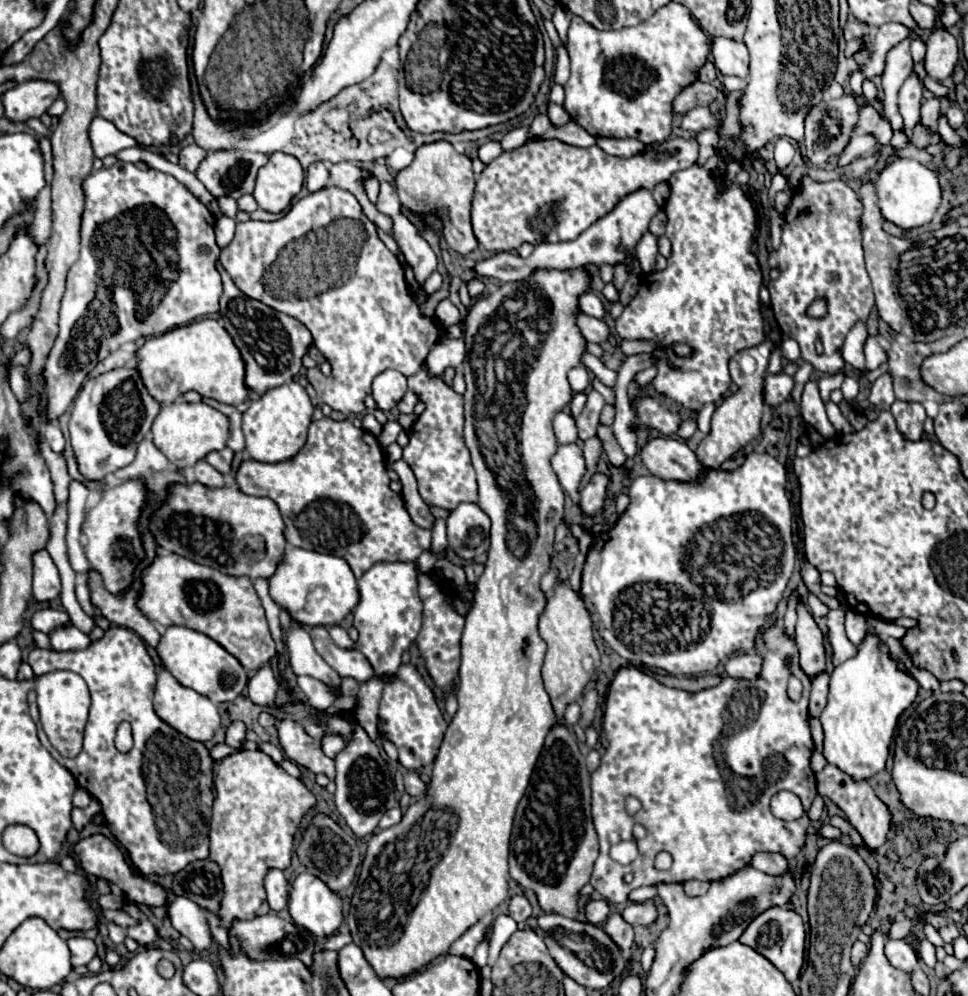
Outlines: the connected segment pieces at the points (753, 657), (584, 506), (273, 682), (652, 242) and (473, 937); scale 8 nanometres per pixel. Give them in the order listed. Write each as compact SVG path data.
M757 654L731 656L731 658L725 662L723 668L725 668L725 674L727 674L727 676L753 680L753 678L759 676L759 672L761 672L761 656L757 656Z
M603 472L593 474L589 484L581 492L581 510L583 510L583 514L591 516L603 506L607 484L609 484L609 478Z
M271 666L259 668L259 672L249 680L249 698L263 706L273 708L275 706L275 694L281 690L281 678L275 676L275 670Z
M645 232L643 238L635 246L635 252L637 252L637 258L641 262L643 272L645 274L653 272L655 270L655 256L657 256L657 238L653 234Z
M479 920L475 926L471 926L459 940L455 940L451 944L451 954L461 954L461 956L467 956L469 954L475 954L475 946L483 940L483 934L487 930L487 922L485 920Z

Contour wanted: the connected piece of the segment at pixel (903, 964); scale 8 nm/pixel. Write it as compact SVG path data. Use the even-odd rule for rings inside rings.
M887 940L885 956L895 968L903 972L911 972L917 966L917 956L905 940Z

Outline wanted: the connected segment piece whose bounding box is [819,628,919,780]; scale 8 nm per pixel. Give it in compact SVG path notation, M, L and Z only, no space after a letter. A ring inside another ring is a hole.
M869 628L861 644L857 644L857 654L831 672L829 702L819 718L825 732L823 756L827 762L839 766L849 776L855 776L855 780L871 778L875 772L881 772L889 756L889 744L897 731L900 714L913 704L917 692L917 680L899 670L897 660L889 656L881 636Z

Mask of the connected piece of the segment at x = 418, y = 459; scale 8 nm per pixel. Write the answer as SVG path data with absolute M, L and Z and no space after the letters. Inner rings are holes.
M425 368L407 378L407 382L409 390L419 394L427 406L409 432L407 448L403 448L403 460L415 472L419 494L429 506L447 510L453 510L461 502L477 502L477 478L467 446L463 444L463 396L447 388L441 378L431 378Z

